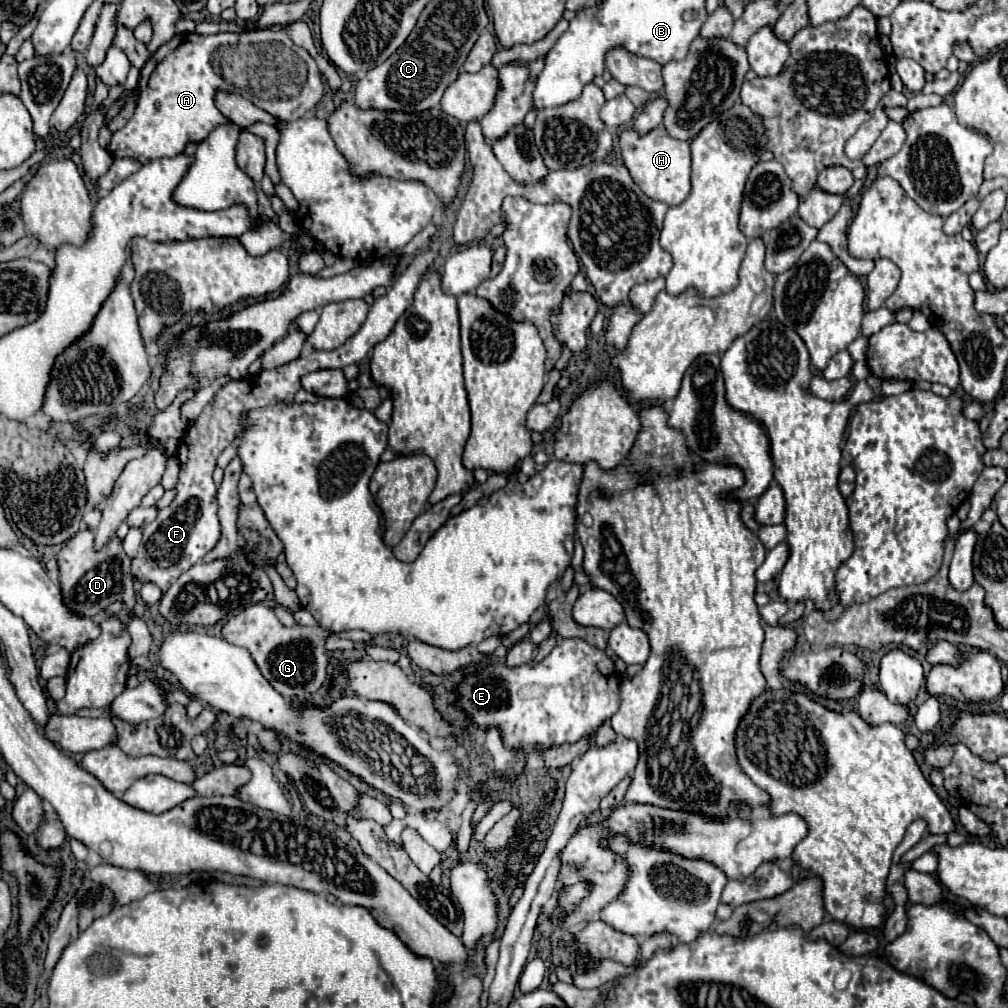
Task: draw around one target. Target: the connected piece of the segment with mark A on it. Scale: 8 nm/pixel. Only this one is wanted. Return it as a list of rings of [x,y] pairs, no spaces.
[[[250,30],[240,34],[226,32],[214,36],[176,34],[164,46],[160,46],[140,70],[138,106],[128,124],[112,134],[108,152],[114,158],[134,158],[140,164],[148,164],[156,158],[178,156],[188,142],[202,142],[212,128],[226,122],[226,118],[214,104],[216,90],[242,94],[246,100],[250,100],[252,104],[266,110],[278,120],[298,120],[320,102],[324,94],[324,80],[314,58],[304,48],[296,46],[286,32]]]

